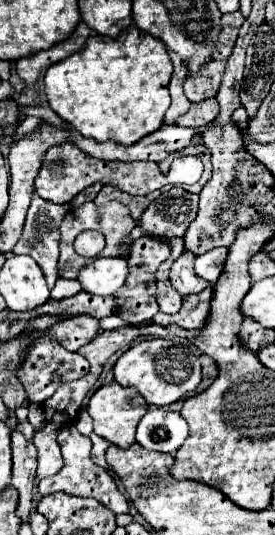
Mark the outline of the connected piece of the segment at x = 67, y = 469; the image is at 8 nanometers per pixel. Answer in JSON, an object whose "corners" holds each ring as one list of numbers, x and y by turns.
{"corners":[[73,422,65,424,65,428,61,428,57,440,59,440,59,446,61,446,61,452,63,452,65,466,55,476,49,476,49,478,45,478,45,480,39,482,41,496,49,496,49,494,55,494,55,492,65,492,65,494,79,496,79,498,95,498,97,502,101,502,103,506,107,506,115,514,129,512,129,504,127,504,125,496,117,490,117,484,115,484,113,476,109,474,109,470,97,466,91,460,91,456,89,456,89,452,91,452,91,440,87,436,83,436,75,428]]}

